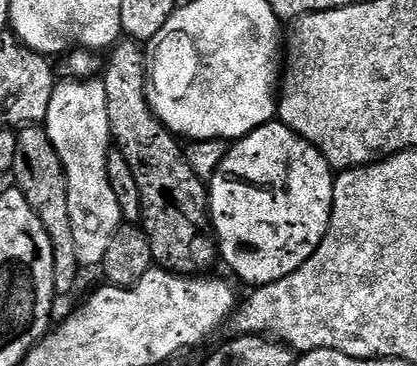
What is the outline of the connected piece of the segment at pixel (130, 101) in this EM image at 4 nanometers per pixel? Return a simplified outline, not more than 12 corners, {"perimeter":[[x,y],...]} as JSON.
{"perimeter":[[142,44],[101,73],[113,145],[143,204],[152,262],[217,261],[204,182],[147,102]]}

